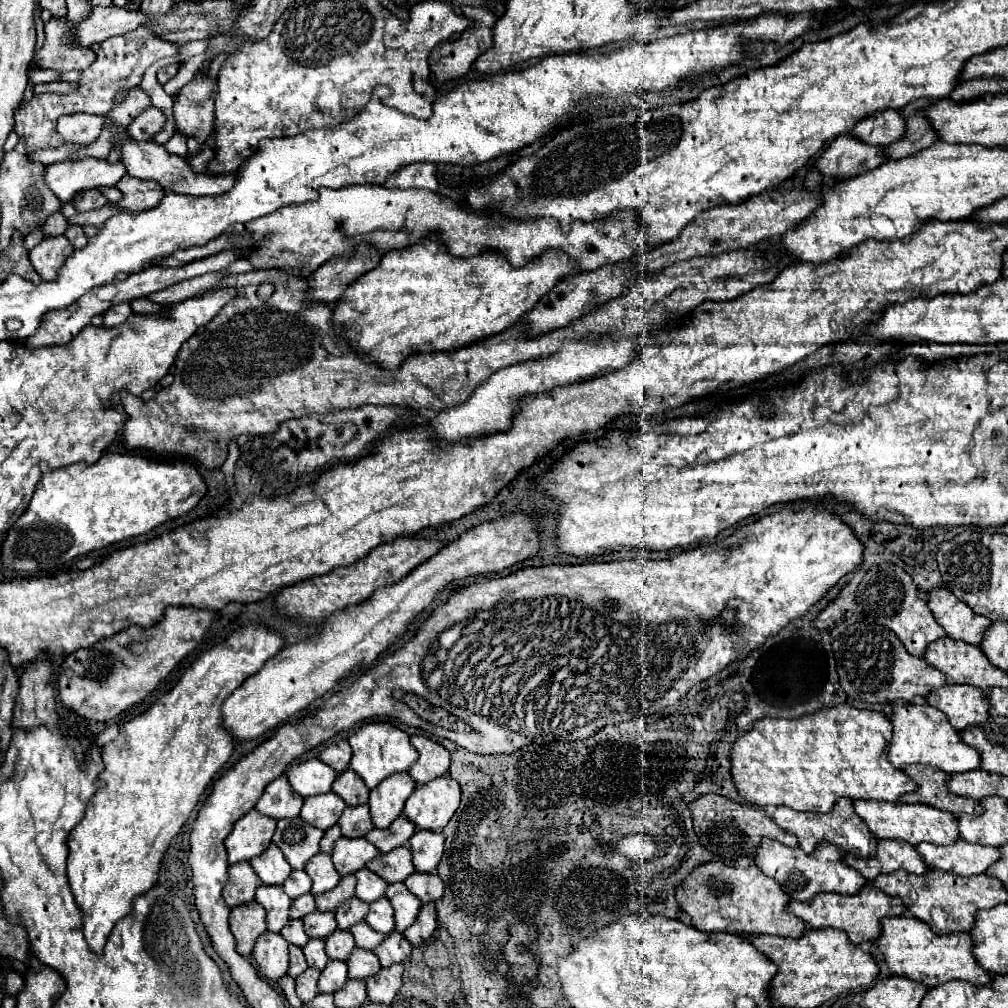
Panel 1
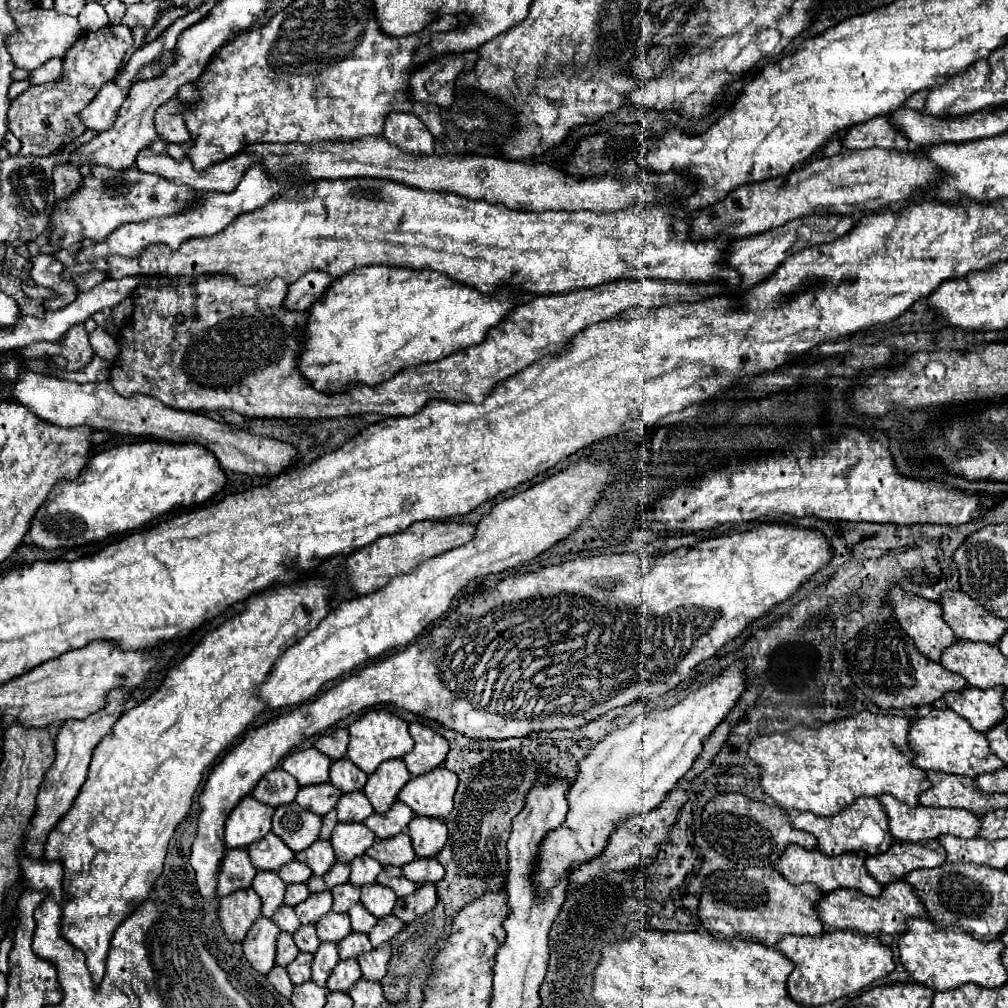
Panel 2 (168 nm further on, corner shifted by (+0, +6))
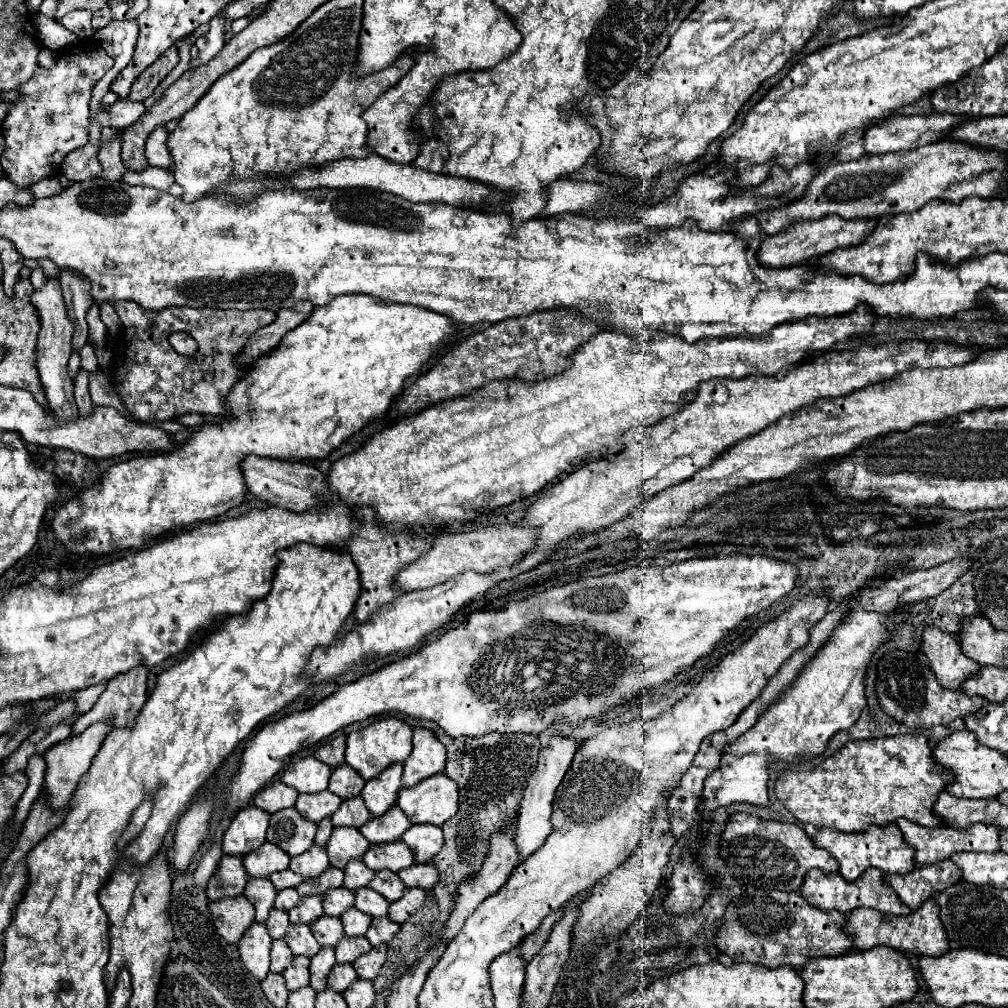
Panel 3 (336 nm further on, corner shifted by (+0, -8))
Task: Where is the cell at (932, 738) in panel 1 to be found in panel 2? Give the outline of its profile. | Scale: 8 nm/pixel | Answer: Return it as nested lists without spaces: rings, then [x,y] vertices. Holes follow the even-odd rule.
[[[932,707],[926,717],[916,717],[908,731],[908,747],[914,753],[914,765],[924,771],[934,769],[934,771],[944,771],[944,773],[954,773],[964,777],[978,777],[980,773],[990,773],[1004,767],[1004,763],[990,753],[984,733],[974,731],[952,709]]]

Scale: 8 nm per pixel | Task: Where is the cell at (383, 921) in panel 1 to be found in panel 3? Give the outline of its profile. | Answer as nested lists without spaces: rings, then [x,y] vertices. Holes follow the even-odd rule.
[[[362,887],[354,895],[356,895],[356,903],[354,903],[356,909],[360,909],[372,917],[386,917],[388,915],[388,901],[380,893],[372,891],[370,887]]]

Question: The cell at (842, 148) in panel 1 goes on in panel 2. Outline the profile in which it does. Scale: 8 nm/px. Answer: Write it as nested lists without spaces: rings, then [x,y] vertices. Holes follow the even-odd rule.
[[[876,117],[866,123],[854,125],[846,137],[842,139],[846,149],[870,149],[870,147],[880,147],[888,151],[908,151],[910,143],[902,133],[898,133],[890,123],[888,117]]]

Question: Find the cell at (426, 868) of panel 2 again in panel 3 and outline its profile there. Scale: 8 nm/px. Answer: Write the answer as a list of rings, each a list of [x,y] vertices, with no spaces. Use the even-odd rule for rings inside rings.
[[[414,863],[412,867],[400,871],[398,877],[404,881],[406,887],[432,889],[438,883],[438,871],[432,863]]]

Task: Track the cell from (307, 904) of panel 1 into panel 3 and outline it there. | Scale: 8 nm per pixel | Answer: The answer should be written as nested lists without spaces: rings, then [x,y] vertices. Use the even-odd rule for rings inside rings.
[[[284,889],[284,891],[278,891],[274,907],[282,909],[282,911],[290,911],[298,903],[298,899],[300,899],[300,895],[296,893],[296,889]]]

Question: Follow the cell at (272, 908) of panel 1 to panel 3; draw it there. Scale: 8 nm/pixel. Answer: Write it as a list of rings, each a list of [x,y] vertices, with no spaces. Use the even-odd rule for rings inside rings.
[[[266,877],[248,879],[244,887],[244,895],[256,909],[256,921],[264,923],[274,905],[274,897],[276,897],[276,889],[272,887],[272,881]]]

